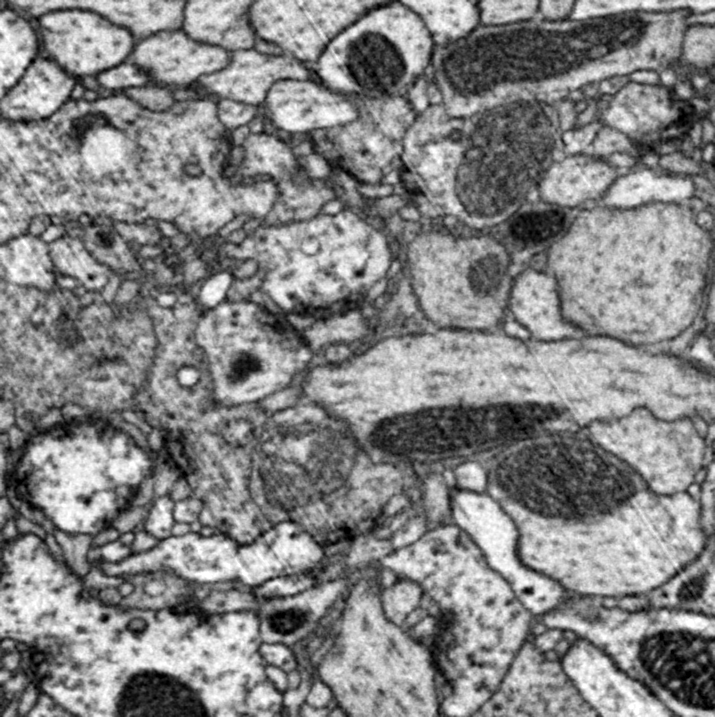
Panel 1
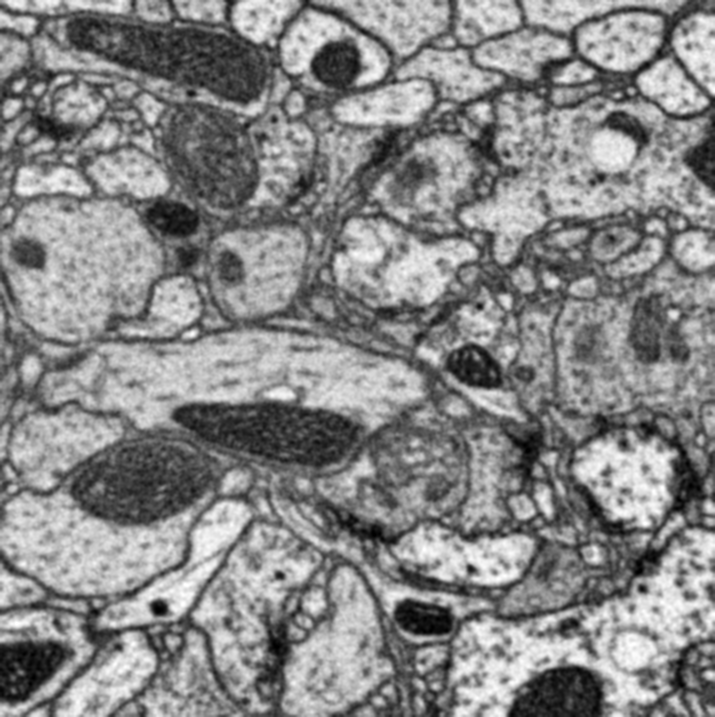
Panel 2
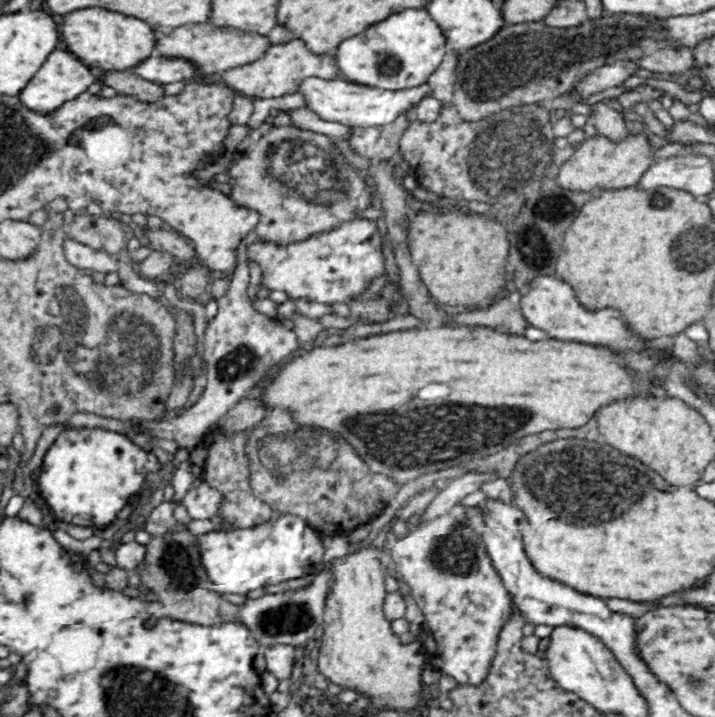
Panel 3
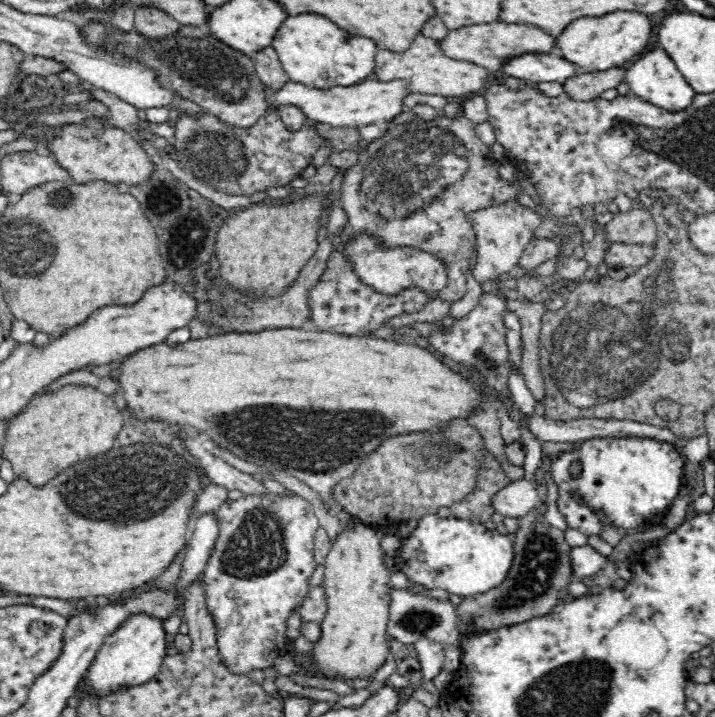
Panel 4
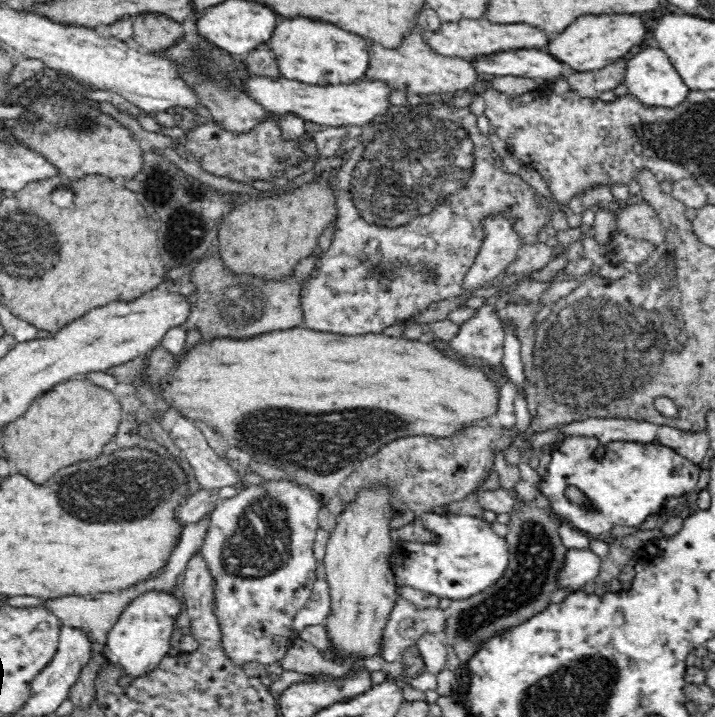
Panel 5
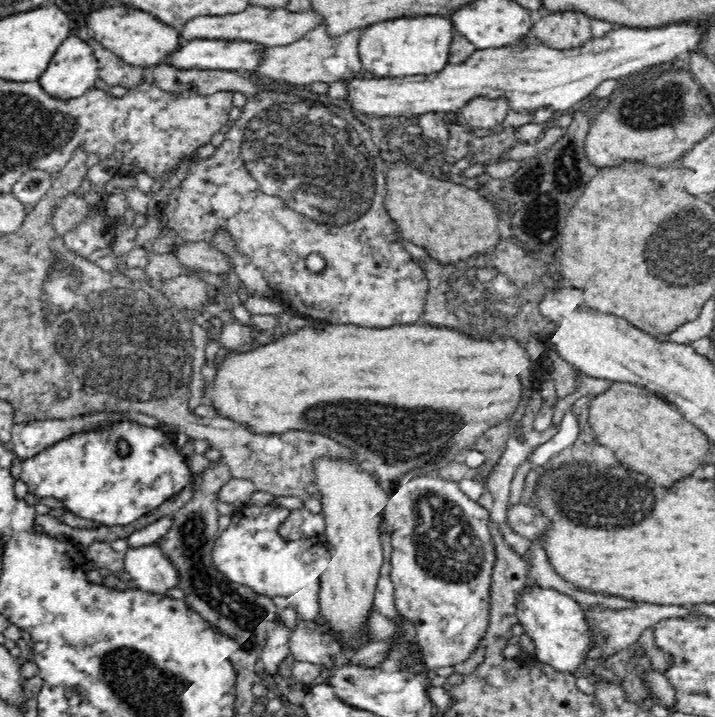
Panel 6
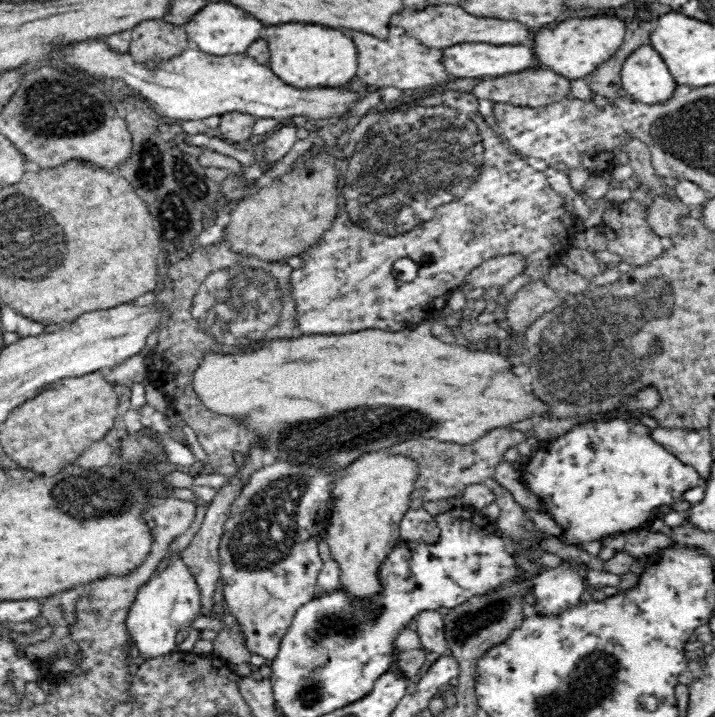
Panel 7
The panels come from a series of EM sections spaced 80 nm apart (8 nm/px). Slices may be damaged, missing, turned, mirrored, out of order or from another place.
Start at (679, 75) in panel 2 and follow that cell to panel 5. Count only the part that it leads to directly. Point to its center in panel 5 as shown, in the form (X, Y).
(650, 76)

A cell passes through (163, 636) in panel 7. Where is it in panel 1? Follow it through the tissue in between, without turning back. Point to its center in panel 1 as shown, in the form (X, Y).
(623, 706)

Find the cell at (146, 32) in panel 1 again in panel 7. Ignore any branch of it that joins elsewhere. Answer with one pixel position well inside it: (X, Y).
(537, 1)

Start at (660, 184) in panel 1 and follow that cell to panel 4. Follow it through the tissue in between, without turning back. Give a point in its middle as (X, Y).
(20, 171)

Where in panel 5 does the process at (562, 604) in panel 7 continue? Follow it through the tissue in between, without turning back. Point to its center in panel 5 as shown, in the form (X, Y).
(581, 566)

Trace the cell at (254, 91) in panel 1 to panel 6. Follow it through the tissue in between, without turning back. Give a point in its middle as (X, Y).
(317, 57)

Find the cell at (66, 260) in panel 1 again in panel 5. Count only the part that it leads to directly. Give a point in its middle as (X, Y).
(622, 248)

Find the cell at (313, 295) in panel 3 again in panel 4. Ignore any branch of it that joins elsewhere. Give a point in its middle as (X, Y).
(388, 271)

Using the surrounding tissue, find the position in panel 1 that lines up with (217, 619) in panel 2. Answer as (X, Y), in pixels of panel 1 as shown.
(497, 619)

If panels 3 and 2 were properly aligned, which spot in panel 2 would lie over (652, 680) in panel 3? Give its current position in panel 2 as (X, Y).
(56, 679)

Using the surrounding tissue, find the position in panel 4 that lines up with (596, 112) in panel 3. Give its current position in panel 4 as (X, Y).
(124, 113)

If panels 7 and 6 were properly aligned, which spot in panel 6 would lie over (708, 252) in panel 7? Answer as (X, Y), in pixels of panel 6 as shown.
(13, 245)

